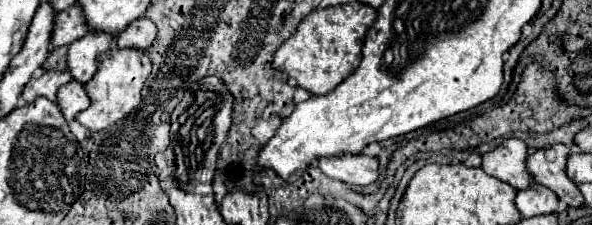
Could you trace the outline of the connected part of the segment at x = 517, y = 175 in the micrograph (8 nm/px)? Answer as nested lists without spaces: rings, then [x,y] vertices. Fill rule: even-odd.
[[[507,138],[495,150],[483,154],[481,168],[493,178],[503,180],[517,190],[525,190],[531,182],[531,174],[525,168],[525,158],[527,158],[525,142],[519,138]]]

